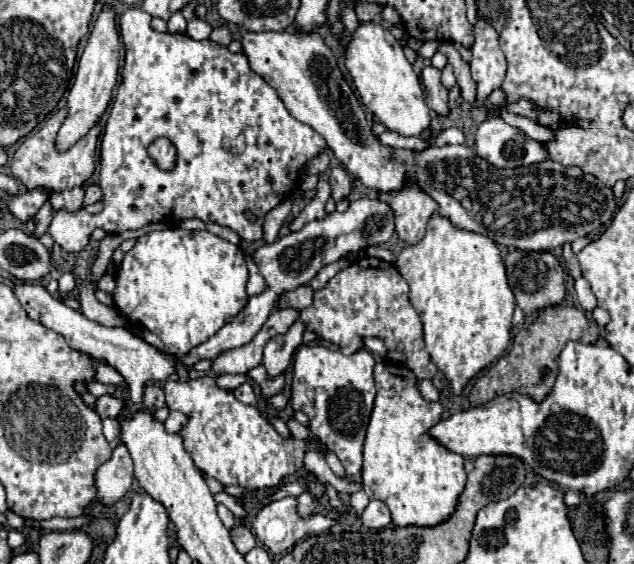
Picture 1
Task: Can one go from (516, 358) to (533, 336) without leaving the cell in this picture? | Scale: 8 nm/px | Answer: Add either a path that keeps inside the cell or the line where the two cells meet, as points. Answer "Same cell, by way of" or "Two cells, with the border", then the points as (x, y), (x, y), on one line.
Same cell, by way of (520, 359)

